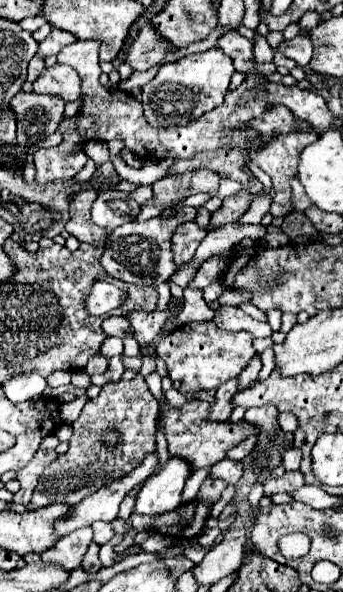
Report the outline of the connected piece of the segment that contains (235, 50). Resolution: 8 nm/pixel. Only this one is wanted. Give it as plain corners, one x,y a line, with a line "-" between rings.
225,33
219,37
217,47
223,49
225,55
229,55
235,63
235,71
247,73
247,71
259,71
259,73
275,73
275,63
257,63
253,55
253,43
241,37
239,33

